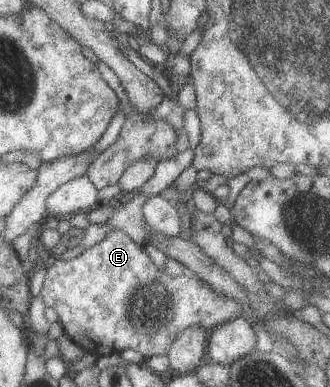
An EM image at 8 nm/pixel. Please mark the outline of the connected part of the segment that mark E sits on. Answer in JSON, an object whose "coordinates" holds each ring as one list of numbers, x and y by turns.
{"coordinates":[[111,228,101,243,88,248,82,255,70,260,59,258,48,270,43,292,47,305,58,312,66,332,86,351,98,357,121,353,128,348,141,352,146,359,166,355,183,330,199,327,210,336,217,326,244,316,239,300,215,293,196,274,187,273,178,278,170,278,170,274,166,276,152,262,143,246,136,243,128,232,117,228]]}

